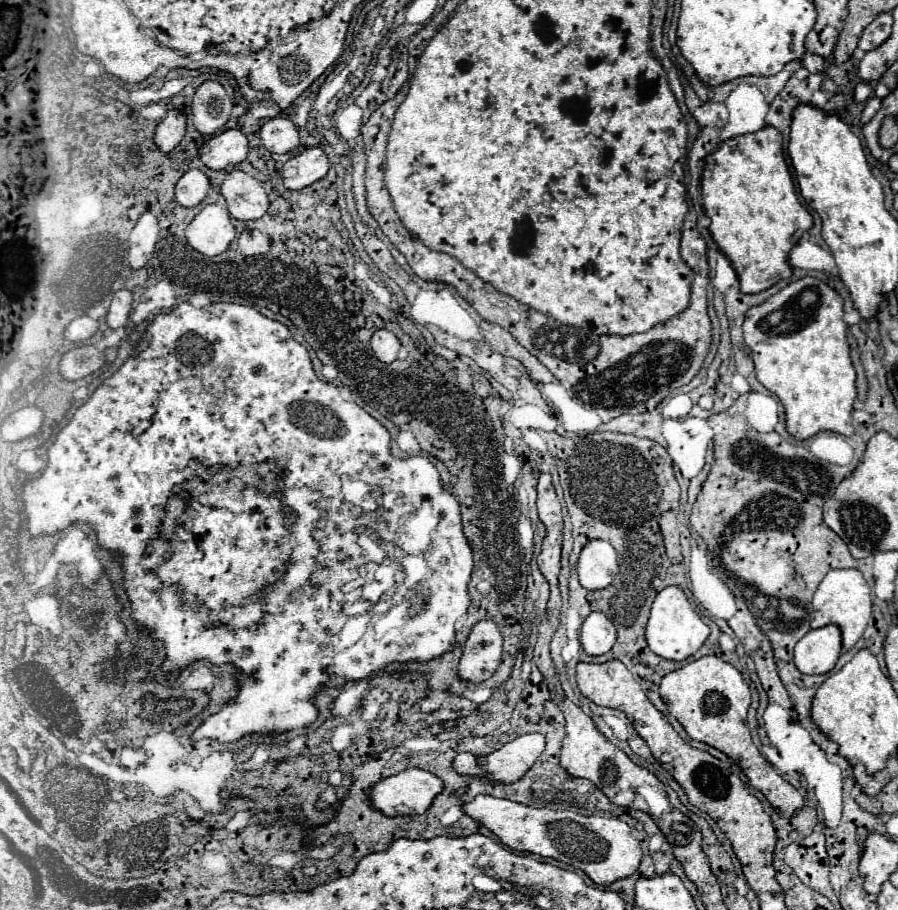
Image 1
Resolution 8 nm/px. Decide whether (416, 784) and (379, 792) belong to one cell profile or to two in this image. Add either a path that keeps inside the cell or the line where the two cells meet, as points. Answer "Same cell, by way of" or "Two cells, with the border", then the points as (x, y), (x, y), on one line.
Same cell, by way of (399, 797)

